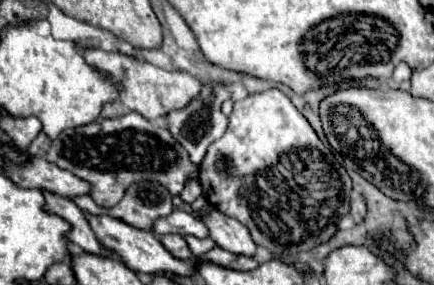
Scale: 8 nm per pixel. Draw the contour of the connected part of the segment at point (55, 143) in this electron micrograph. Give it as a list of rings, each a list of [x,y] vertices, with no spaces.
[[[129,113],[117,119],[103,119],[101,123],[89,123],[83,127],[73,127],[73,129],[65,129],[57,139],[49,139],[45,133],[39,133],[33,143],[27,149],[29,155],[35,157],[43,157],[55,165],[59,165],[61,169],[71,171],[73,175],[77,175],[79,179],[85,179],[91,185],[89,195],[93,197],[93,201],[99,207],[111,209],[113,205],[117,205],[117,201],[121,201],[121,197],[125,195],[125,189],[131,183],[137,181],[161,181],[161,185],[165,185],[171,195],[179,195],[185,187],[185,183],[189,179],[197,179],[199,175],[199,167],[193,165],[189,161],[189,155],[185,153],[185,149],[181,149],[181,145],[177,145],[177,141],[173,141],[171,133],[165,129],[163,123],[151,123],[145,117],[141,117],[139,113]]]

